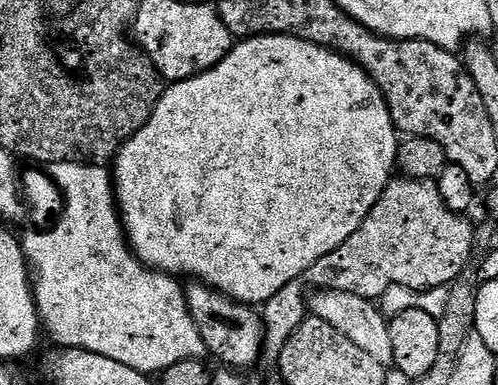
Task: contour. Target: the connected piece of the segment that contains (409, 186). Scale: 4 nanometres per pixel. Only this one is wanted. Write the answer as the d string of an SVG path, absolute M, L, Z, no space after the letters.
M409 178L391 179L390 185L382 191L382 196L372 206L370 217L352 234L352 238L344 241L332 254L324 254L316 266L308 269L301 280L288 282L284 290L267 300L260 315L264 325L262 350L265 359L277 361L282 355L288 338L308 318L308 292L302 289L307 284L310 290L340 290L355 292L360 298L377 301L388 290L388 286L408 286L412 290L422 292L426 288L445 288L453 285L458 276L466 268L470 255L474 252L474 228L466 221L465 215L448 210L444 206L444 198L440 198L437 183L432 180L411 180Z

